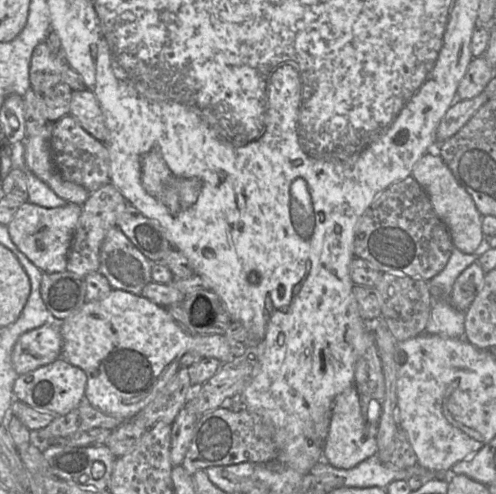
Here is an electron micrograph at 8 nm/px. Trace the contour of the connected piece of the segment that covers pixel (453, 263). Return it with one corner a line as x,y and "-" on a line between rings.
454,247
445,268
428,282
431,314
425,333
464,338
465,312
452,307
451,292
457,277
478,258
479,253
465,254

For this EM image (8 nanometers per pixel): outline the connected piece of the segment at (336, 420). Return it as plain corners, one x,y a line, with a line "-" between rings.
355,385
336,396
333,403
329,432
323,445
323,459
339,469
350,469
377,453
377,425
367,426
361,414
359,395

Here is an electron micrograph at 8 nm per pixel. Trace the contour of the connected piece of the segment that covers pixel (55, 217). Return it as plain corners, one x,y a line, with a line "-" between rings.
26,201
7,225
8,233
16,247
42,272
63,272
81,211
82,206
69,202
61,207
45,208

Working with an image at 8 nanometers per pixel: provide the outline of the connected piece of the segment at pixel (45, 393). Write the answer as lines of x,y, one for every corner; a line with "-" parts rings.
61,357
34,371
19,375
14,382
14,399
19,400
38,412
61,416
79,406
85,399
87,376
85,372

